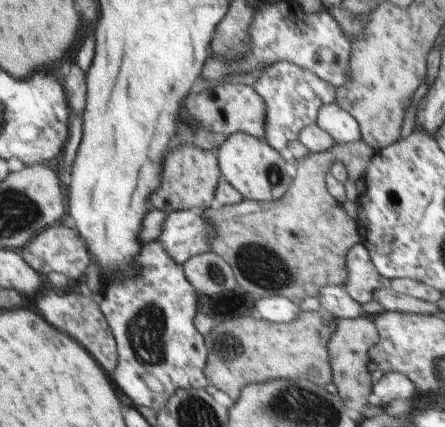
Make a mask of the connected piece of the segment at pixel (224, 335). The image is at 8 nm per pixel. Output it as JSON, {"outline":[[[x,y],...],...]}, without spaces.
{"outline":[[[325,310],[301,311],[294,321],[288,323],[273,323],[253,316],[240,316],[222,321],[217,326],[213,326],[209,334],[204,336],[207,348],[207,365],[203,368],[204,375],[209,383],[217,390],[225,392],[233,401],[240,395],[240,388],[244,384],[255,382],[255,380],[265,380],[265,378],[301,378],[305,376],[323,387],[332,382],[326,342],[335,332],[336,319]]]}

